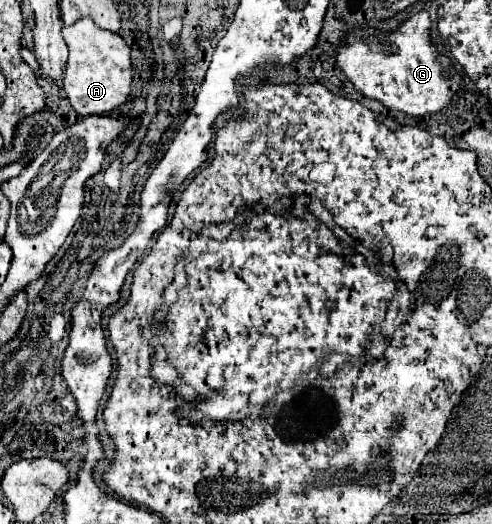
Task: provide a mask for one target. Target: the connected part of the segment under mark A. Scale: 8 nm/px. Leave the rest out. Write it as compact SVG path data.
M83 17L71 27L63 27L63 37L69 47L69 61L63 75L63 89L77 115L103 115L121 107L131 93L131 49L119 33L105 31Z

